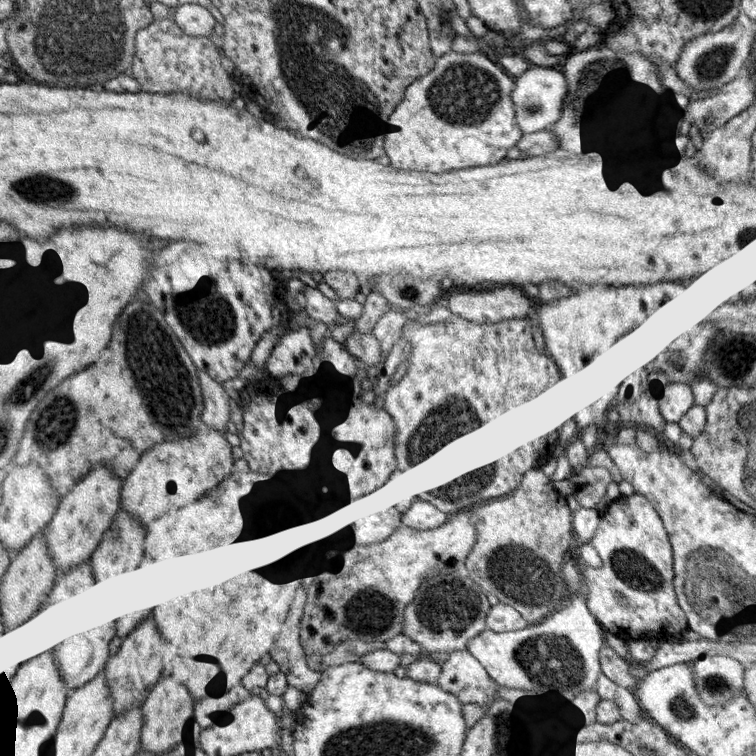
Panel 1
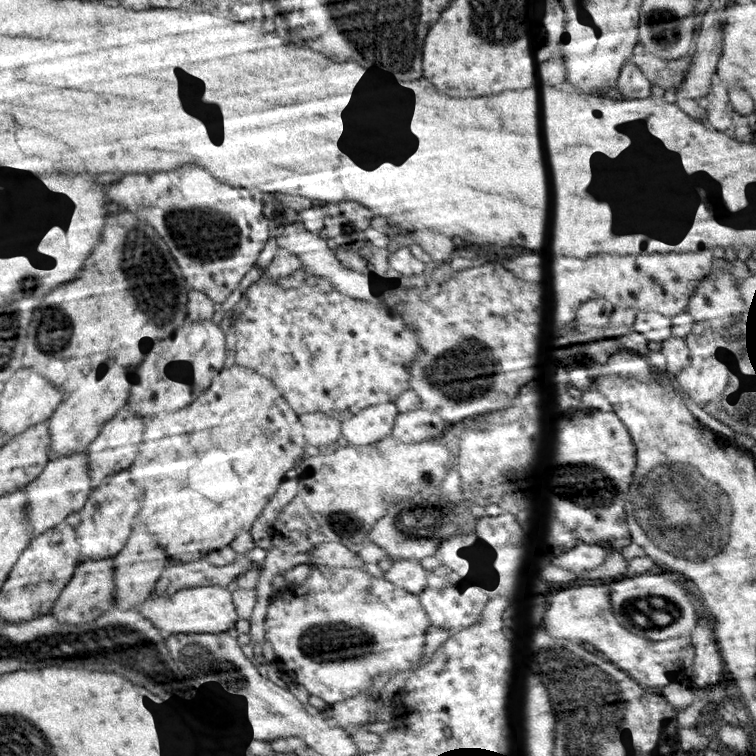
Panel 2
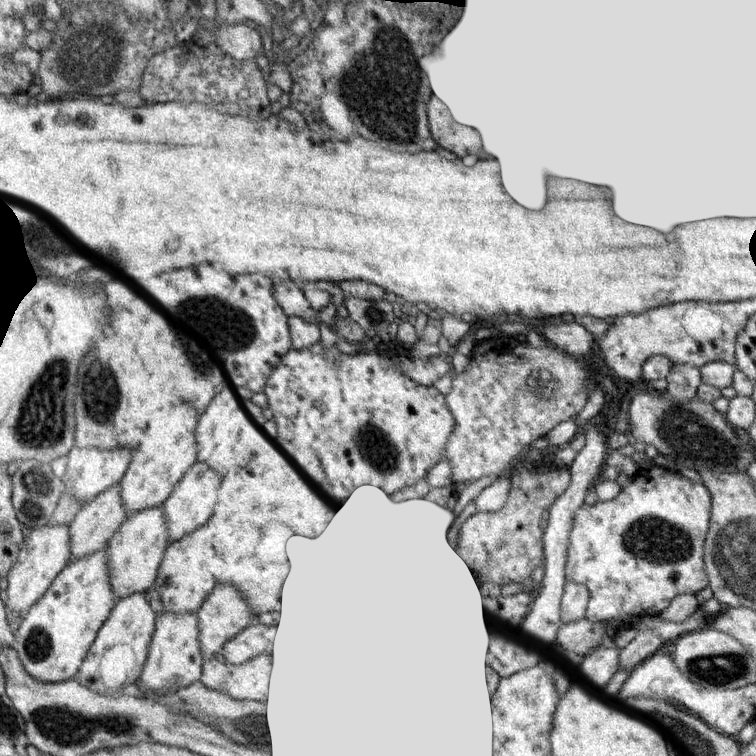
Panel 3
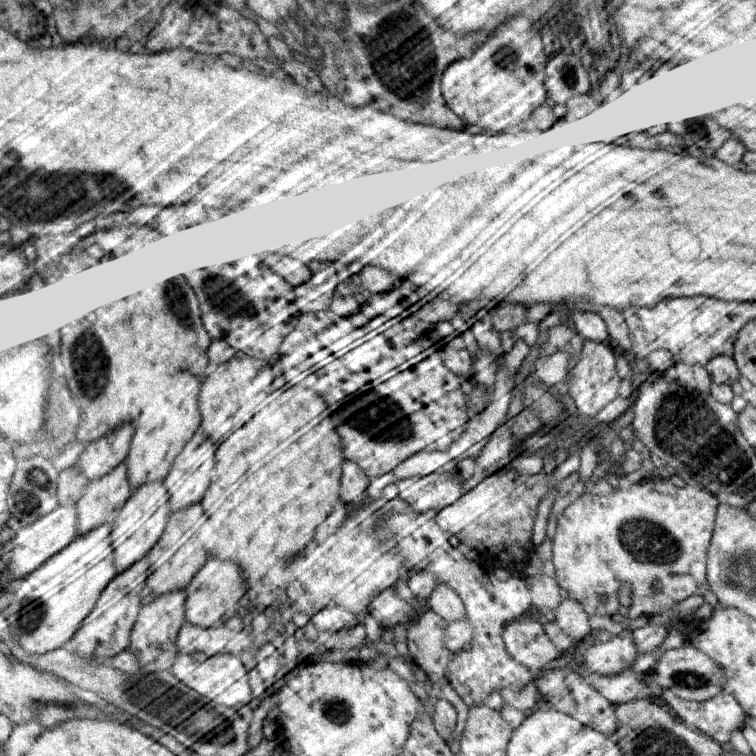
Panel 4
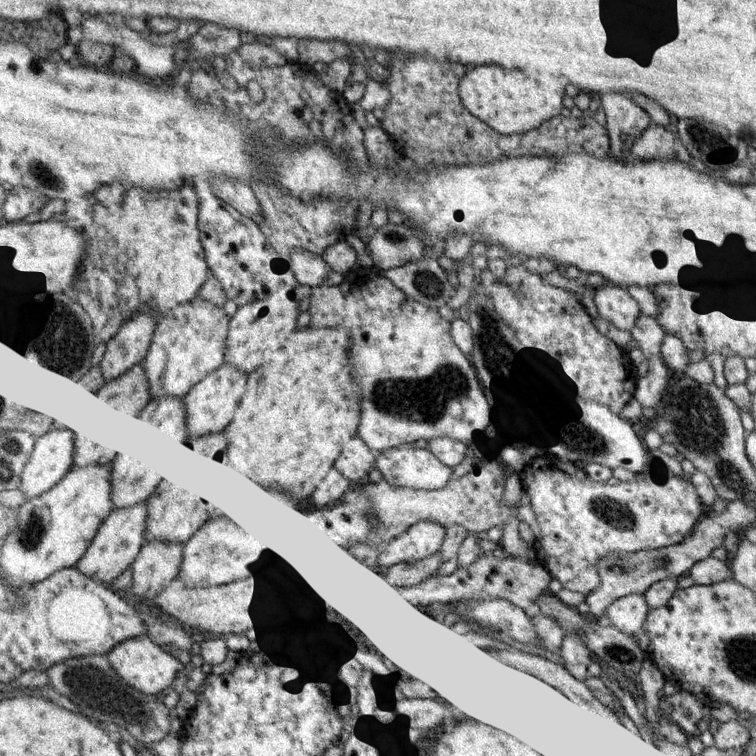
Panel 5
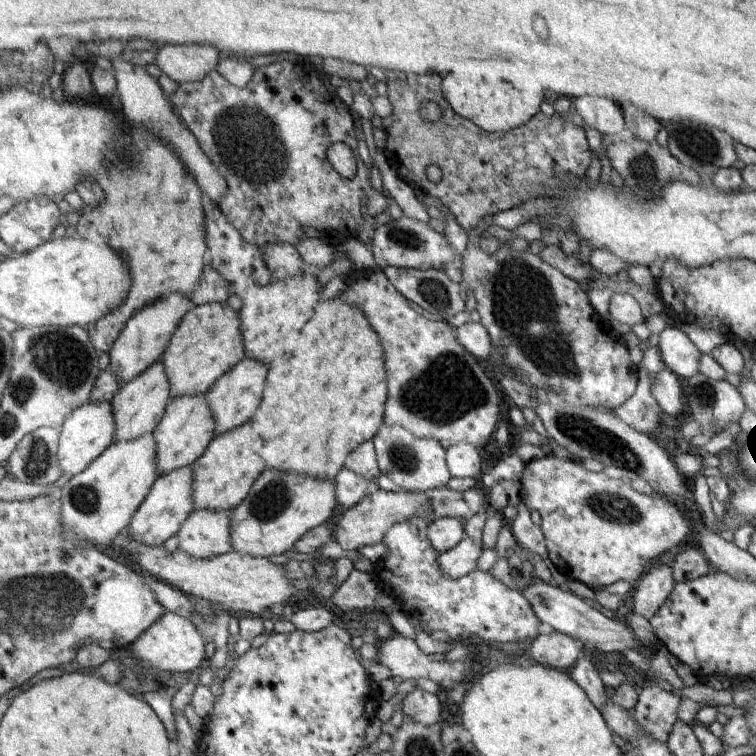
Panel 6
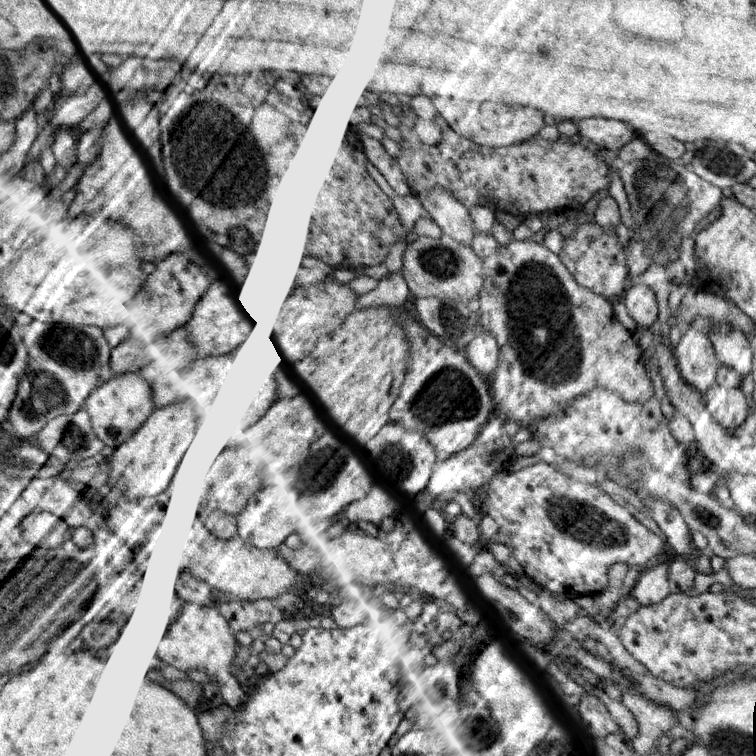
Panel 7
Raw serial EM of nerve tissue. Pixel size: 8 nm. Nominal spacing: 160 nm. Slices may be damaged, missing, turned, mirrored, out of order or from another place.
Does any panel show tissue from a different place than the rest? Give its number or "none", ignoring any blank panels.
none

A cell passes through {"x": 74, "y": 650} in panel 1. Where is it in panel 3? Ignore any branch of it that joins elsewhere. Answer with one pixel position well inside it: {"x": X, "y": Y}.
{"x": 136, "y": 553}

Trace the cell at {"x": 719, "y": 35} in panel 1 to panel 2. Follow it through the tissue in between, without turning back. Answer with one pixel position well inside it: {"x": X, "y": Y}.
{"x": 667, "y": 29}

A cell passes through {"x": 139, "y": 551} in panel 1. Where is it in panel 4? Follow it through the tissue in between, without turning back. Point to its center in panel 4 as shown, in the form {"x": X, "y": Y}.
{"x": 189, "y": 478}

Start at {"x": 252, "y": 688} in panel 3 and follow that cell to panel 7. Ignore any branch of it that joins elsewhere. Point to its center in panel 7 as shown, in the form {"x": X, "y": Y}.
{"x": 201, "y": 641}

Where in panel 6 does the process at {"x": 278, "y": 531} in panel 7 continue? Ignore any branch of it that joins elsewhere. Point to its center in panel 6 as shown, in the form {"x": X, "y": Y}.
{"x": 209, "y": 533}

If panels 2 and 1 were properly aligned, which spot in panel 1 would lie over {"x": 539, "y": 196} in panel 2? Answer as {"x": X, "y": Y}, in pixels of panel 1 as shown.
{"x": 523, "y": 240}

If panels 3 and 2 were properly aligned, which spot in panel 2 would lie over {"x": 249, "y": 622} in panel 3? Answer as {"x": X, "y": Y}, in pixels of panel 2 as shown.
{"x": 180, "y": 553}

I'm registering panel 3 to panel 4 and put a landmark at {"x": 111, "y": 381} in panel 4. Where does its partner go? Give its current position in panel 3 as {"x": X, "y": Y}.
{"x": 119, "y": 381}

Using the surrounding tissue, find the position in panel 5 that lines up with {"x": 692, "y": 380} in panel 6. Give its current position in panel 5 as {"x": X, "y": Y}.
{"x": 695, "y": 385}

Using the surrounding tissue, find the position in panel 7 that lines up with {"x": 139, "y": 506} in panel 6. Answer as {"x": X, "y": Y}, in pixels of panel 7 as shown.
{"x": 159, "y": 489}

